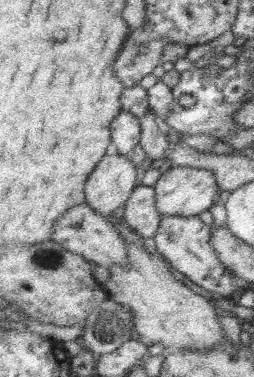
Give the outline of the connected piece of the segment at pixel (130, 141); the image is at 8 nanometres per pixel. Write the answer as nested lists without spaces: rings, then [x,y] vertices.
[[[127,110],[112,121],[111,139],[117,148],[118,154],[130,156],[134,146],[141,142],[141,126],[139,118]]]

